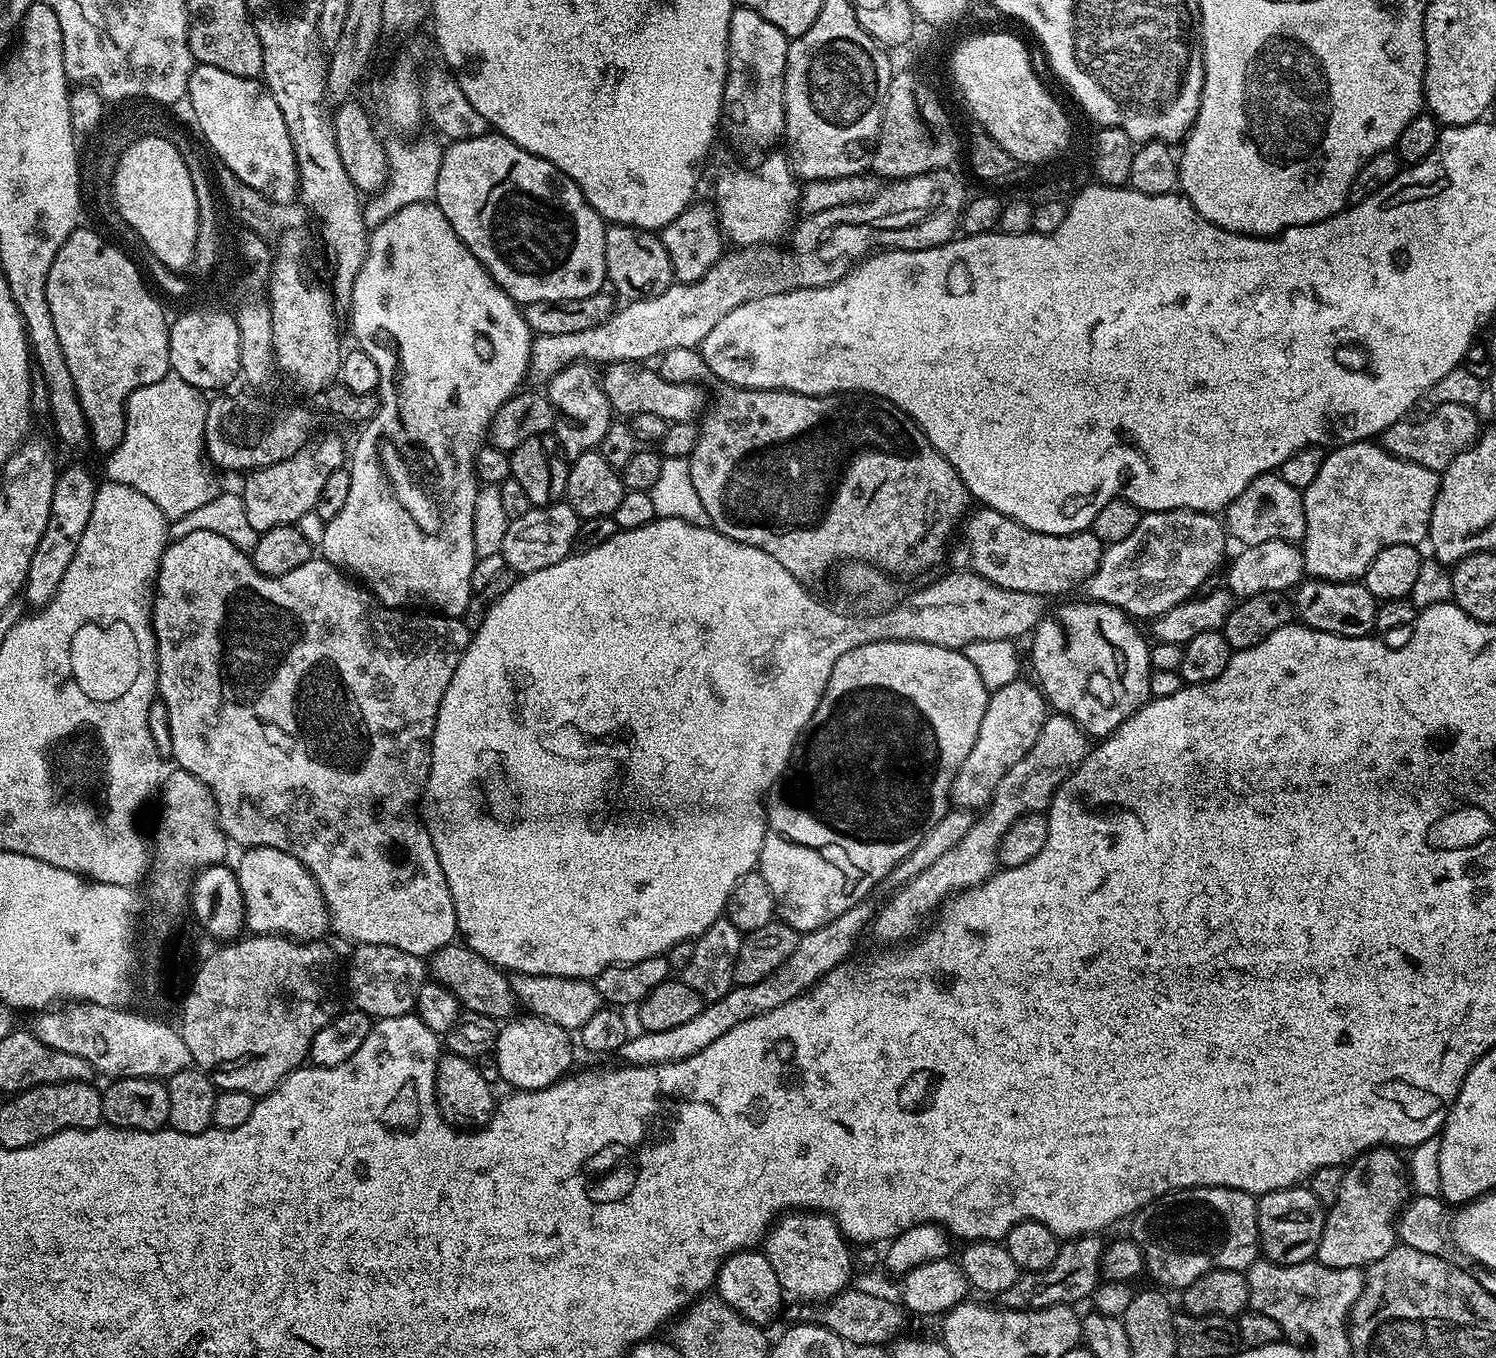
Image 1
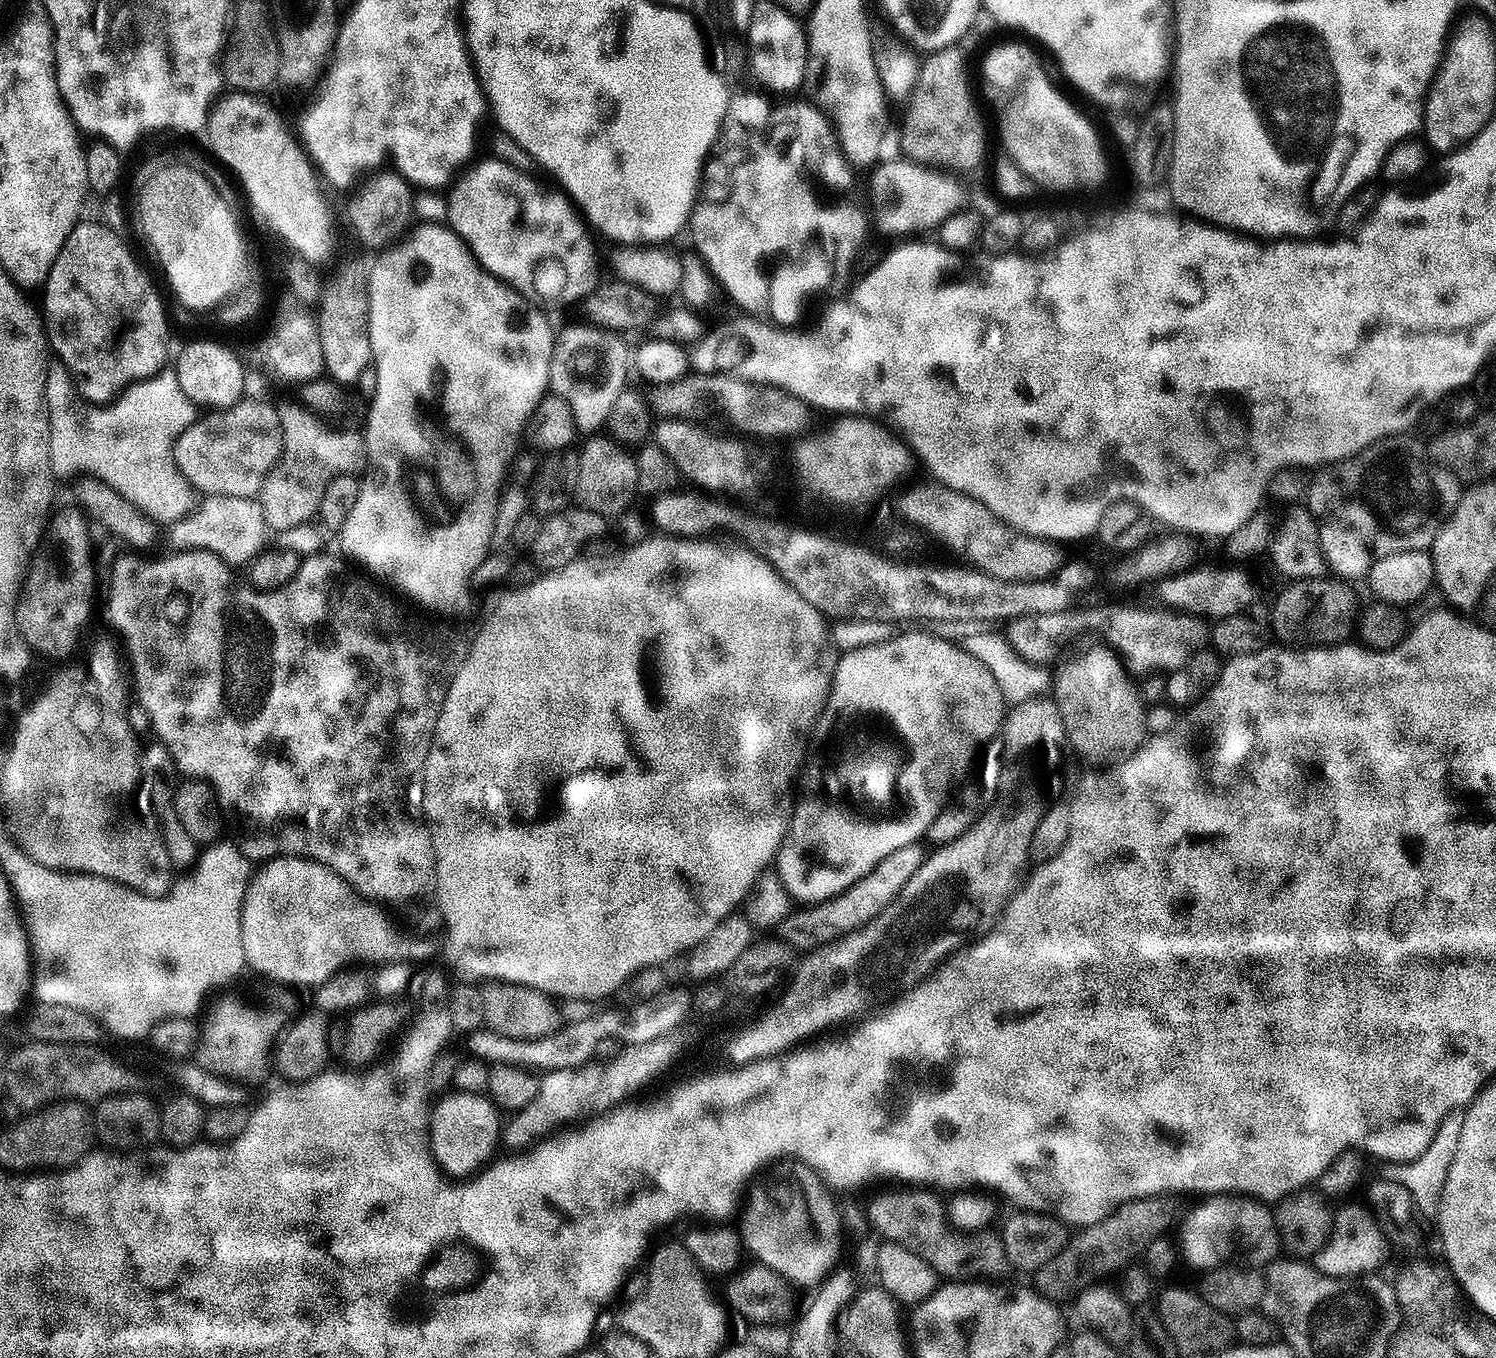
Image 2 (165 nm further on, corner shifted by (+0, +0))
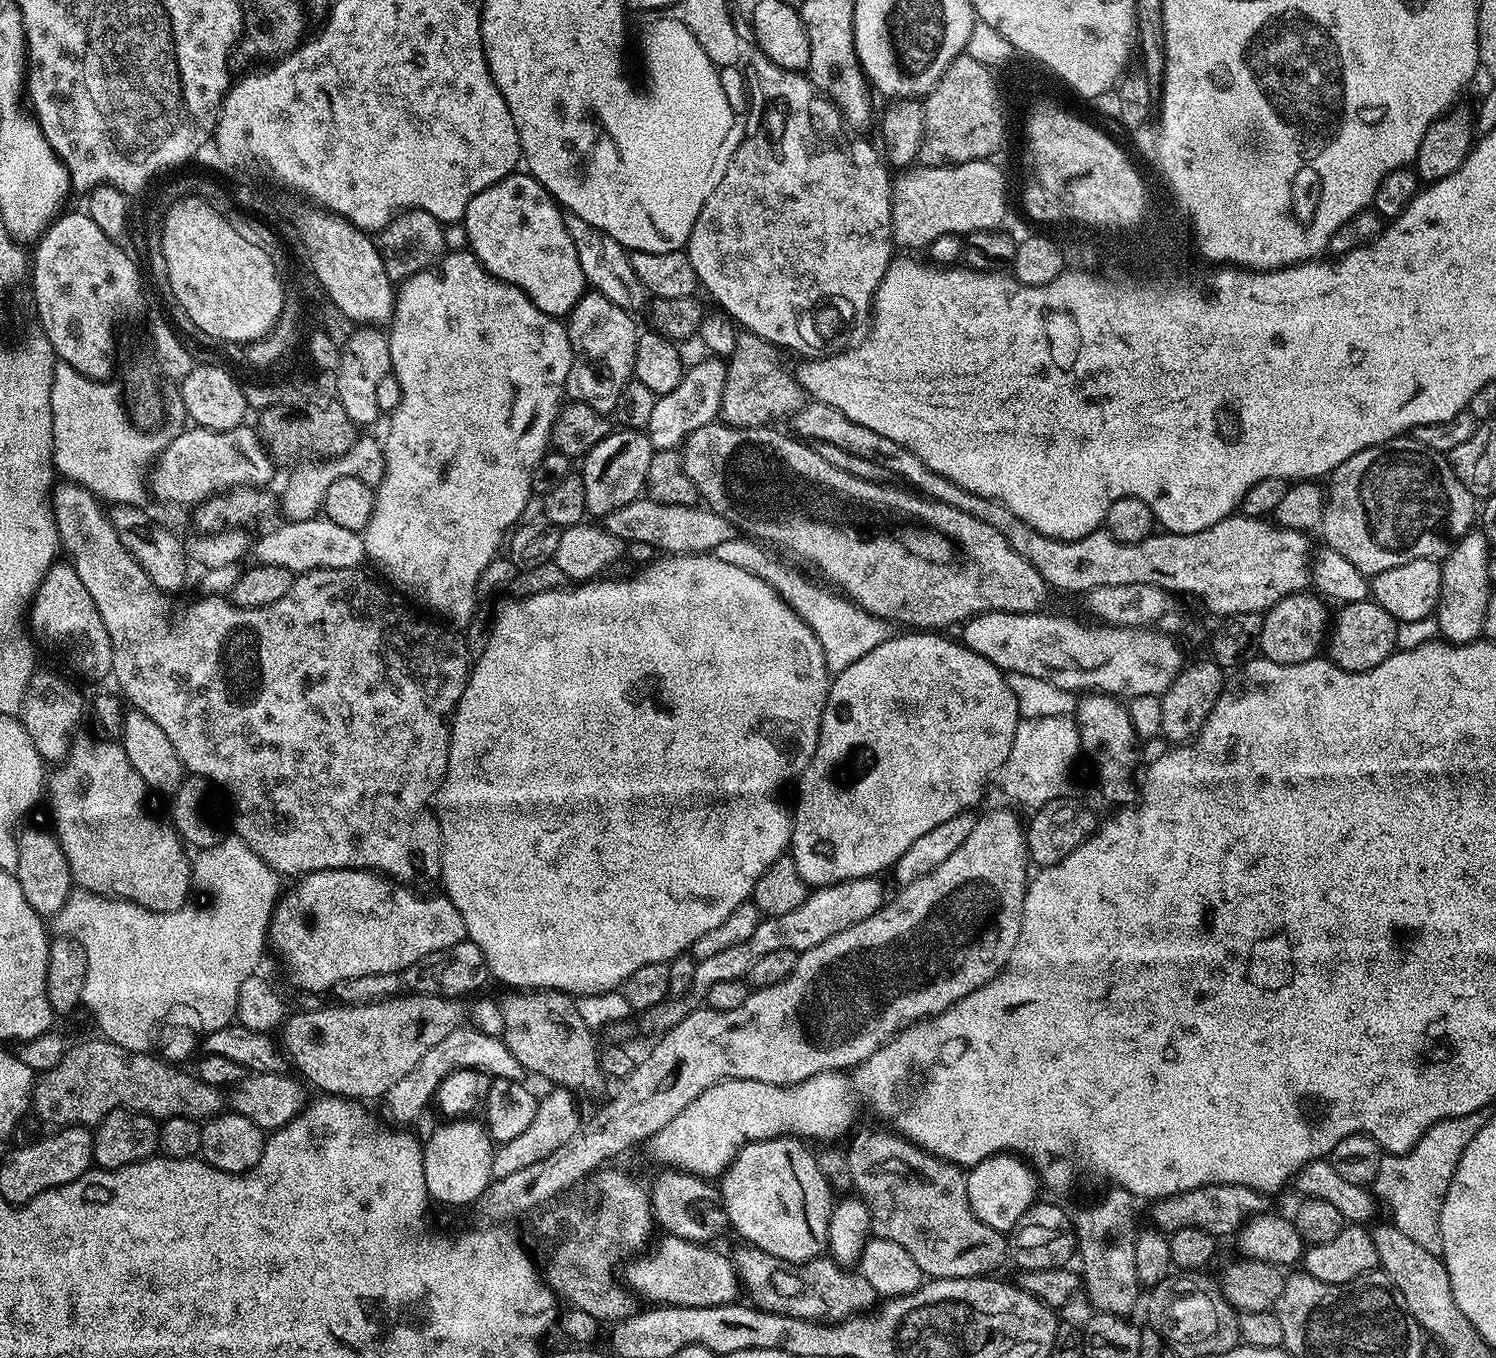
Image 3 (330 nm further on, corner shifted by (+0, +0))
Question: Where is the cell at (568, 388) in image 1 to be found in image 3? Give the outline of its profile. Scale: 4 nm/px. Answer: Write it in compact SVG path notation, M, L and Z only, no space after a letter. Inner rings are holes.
M595 290L585 291L566 317L566 327L572 347L572 365L568 375L566 392L572 400L580 400L594 410L612 414L615 403L626 386L633 379L634 354L638 327L633 313L615 305L609 298Z

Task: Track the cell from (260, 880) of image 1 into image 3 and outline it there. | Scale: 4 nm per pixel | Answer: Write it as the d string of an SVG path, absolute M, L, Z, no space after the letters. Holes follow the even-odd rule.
M331 868L330 870L322 870L321 872L309 872L299 877L296 889L289 894L288 897L281 899L272 913L270 940L276 943L281 954L292 972L296 975L297 980L312 992L320 992L323 988L330 988L334 984L343 985L349 980L357 980L363 976L377 976L378 974L400 974L405 968L409 968L412 964L417 964L422 958L426 958L426 954L434 954L438 950L446 950L450 946L454 946L458 942L466 939L468 934L468 921L465 913L461 911L453 900L449 900L443 894L437 896L419 896L416 892L411 892L411 887L405 886L403 883L397 882L381 873L365 870L362 868Z

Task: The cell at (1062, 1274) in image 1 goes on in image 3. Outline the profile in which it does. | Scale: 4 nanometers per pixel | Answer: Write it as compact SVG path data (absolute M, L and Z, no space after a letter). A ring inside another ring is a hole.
M1203 1184L1201 1188L1194 1188L1190 1192L1177 1192L1175 1196L1166 1196L1155 1205L1156 1212L1160 1218L1159 1227L1165 1233L1177 1232L1179 1228L1202 1228L1217 1238L1223 1236L1235 1237L1240 1229L1254 1216L1267 1213L1269 1197L1254 1191L1250 1186L1241 1184Z

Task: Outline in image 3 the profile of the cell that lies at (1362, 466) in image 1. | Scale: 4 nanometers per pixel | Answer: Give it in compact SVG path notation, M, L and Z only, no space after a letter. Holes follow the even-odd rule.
M1397 438L1373 448L1363 448L1354 454L1354 458L1346 458L1342 466L1330 473L1332 486L1327 487L1327 503L1318 527L1320 532L1324 531L1323 543L1342 554L1342 558L1346 558L1369 578L1406 562L1439 561L1451 552L1467 532L1473 531L1478 516L1477 497L1462 486L1447 455L1404 442Z

